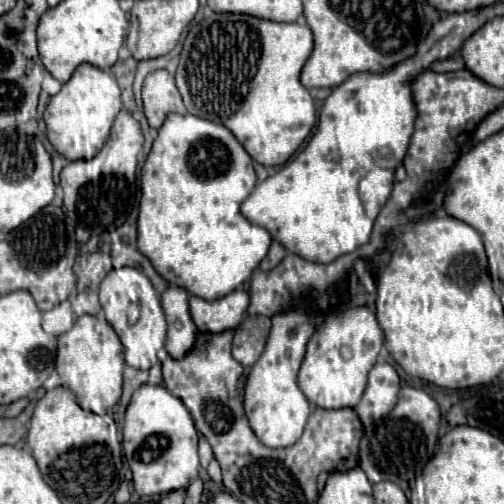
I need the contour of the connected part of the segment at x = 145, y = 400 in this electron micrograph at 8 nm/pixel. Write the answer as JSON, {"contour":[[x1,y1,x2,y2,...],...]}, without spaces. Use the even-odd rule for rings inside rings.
{"contour":[[143,384,137,388,127,406,123,426,123,450,133,472,137,494,149,496,187,488,199,470,197,440,193,418,179,398,163,386]]}

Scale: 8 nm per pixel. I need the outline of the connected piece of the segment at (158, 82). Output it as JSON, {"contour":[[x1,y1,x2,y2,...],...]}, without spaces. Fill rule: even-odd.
{"contour":[[167,70,151,72,145,78,143,86,143,108,149,120,149,126,159,130,167,118,167,114,185,114,185,104,177,92,175,78]]}

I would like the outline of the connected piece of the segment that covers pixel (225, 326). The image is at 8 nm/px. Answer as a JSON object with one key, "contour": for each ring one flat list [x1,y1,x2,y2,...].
{"contour":[[233,290,219,300,189,298,189,310,195,326,201,332,223,332,235,328,249,306,249,294,245,290]]}

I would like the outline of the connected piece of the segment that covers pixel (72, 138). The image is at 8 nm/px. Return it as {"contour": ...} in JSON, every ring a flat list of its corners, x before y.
{"contour":[[81,64,73,72,71,80,63,84,61,92,55,94,45,110,47,138,51,146,67,160,91,160,109,136,111,124,121,110,121,90,113,74]]}

